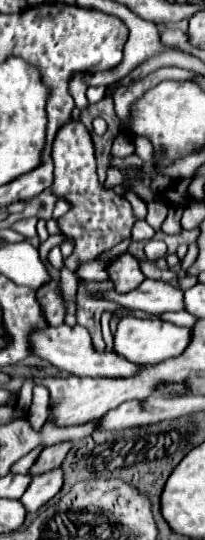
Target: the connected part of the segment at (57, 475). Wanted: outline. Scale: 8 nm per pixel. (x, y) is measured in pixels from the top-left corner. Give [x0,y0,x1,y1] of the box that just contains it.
[20,467,64,513]

